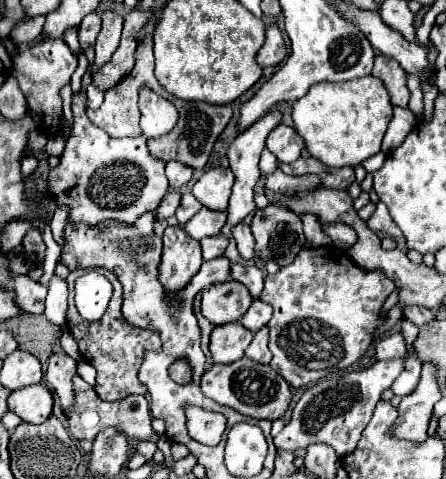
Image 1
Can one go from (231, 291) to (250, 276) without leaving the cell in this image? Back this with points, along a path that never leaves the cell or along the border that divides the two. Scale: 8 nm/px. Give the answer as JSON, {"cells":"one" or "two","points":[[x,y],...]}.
{"cells":"two","points":[[231,280],[237,281],[238,283],[242,283],[243,286],[246,286],[246,289],[250,292],[250,295],[253,297],[253,299]]}

